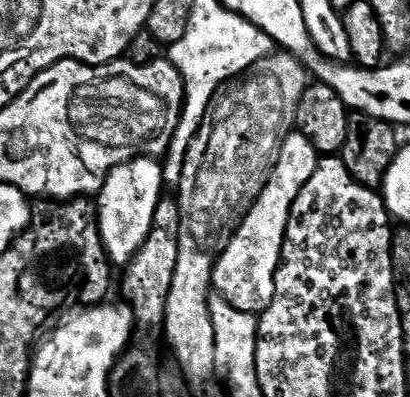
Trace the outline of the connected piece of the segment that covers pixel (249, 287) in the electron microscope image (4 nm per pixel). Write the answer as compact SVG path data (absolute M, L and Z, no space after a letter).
M298 131L289 133L288 138L280 144L264 189L248 209L248 214L214 267L212 288L226 299L226 303L230 303L230 307L238 307L238 311L253 315L264 313L270 307L276 290L276 272L280 266L280 252L284 246L290 211L294 207L294 199L298 199L298 191L302 191L310 175L314 175L317 160L314 143L310 143L310 139Z

